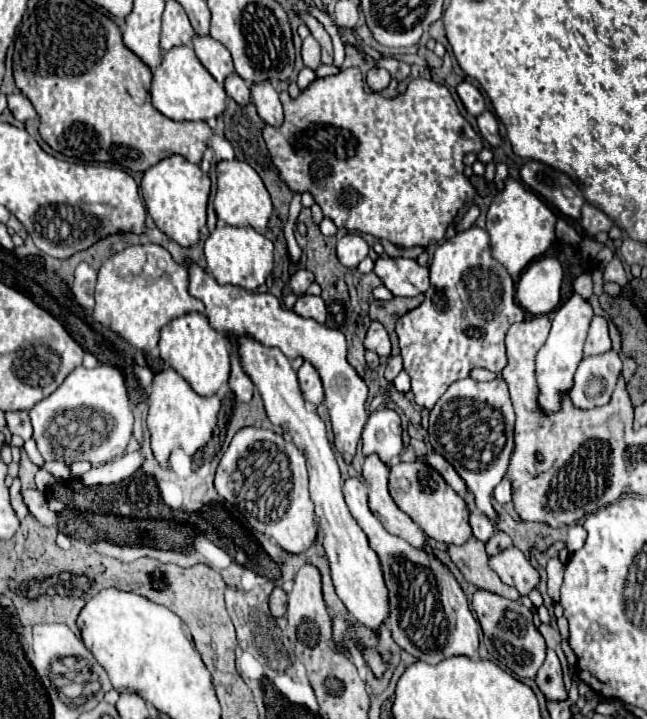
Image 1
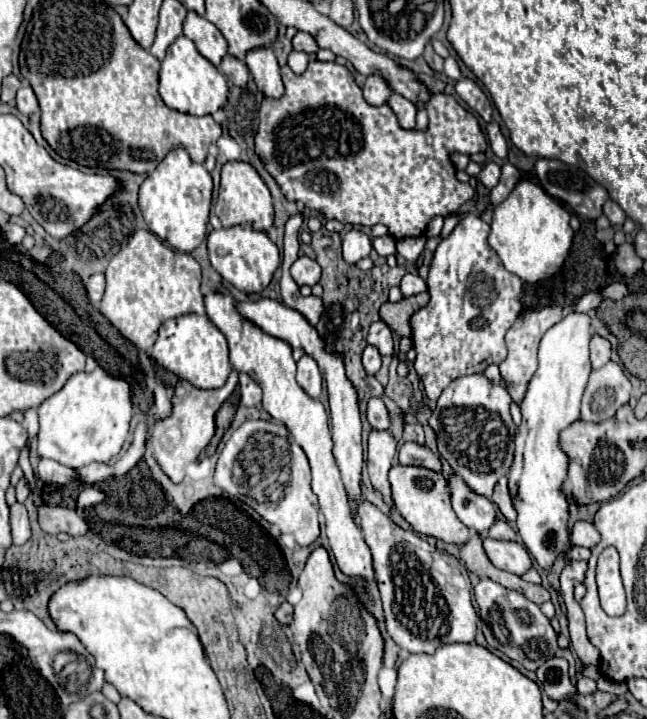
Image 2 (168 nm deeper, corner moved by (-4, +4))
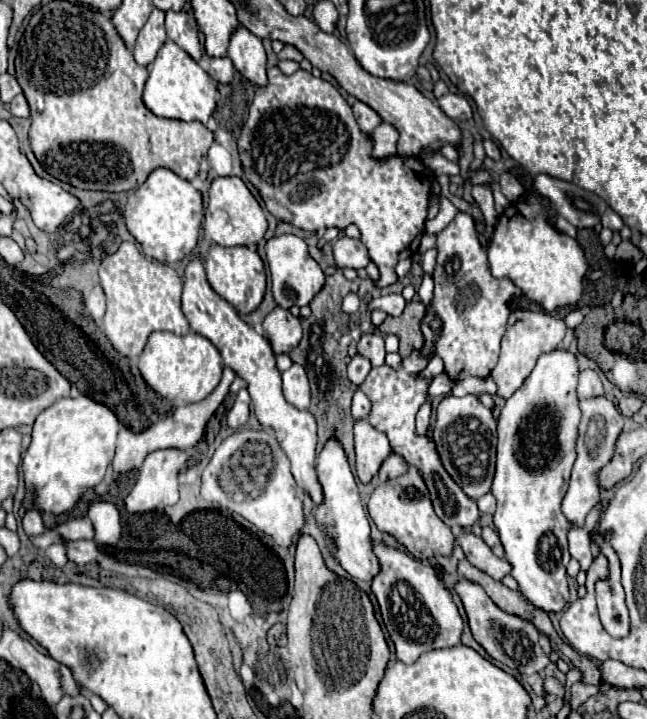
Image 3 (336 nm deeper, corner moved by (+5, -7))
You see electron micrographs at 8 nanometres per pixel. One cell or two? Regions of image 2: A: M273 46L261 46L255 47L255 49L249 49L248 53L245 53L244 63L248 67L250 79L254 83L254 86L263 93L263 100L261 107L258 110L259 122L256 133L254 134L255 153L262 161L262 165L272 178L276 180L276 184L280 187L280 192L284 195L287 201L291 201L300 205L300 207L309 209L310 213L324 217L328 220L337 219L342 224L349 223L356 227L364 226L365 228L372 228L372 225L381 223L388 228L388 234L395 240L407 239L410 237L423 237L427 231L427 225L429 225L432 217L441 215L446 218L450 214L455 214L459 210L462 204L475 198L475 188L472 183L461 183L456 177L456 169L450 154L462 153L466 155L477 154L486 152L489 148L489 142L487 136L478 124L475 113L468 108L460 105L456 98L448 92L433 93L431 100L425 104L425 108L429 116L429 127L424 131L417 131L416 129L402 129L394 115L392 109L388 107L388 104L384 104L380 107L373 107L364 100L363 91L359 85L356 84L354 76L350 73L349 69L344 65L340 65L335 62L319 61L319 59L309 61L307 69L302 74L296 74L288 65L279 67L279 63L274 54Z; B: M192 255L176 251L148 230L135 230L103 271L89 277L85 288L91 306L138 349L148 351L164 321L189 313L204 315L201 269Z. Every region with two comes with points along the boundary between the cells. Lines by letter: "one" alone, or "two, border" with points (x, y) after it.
A: two, border (281, 68), (280, 77), (284, 88), (283, 92), (276, 97), (263, 96)
B: two, border (103, 270), (105, 284), (98, 310)

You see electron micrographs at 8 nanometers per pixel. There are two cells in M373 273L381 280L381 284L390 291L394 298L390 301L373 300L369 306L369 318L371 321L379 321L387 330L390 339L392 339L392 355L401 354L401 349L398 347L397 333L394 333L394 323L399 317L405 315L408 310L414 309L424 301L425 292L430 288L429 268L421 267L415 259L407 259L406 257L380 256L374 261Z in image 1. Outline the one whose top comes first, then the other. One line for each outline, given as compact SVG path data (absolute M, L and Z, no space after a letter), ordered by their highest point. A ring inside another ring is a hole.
M383 255L374 261L373 273L394 297L415 297L430 288L429 268L421 267L415 259Z
M419 294L409 298L394 297L390 301L373 300L370 303L369 318L371 321L379 321L387 330L390 339L392 339L392 355L401 354L401 349L398 347L399 340L396 337L397 333L394 333L394 323L408 310L418 307L424 298L425 294Z

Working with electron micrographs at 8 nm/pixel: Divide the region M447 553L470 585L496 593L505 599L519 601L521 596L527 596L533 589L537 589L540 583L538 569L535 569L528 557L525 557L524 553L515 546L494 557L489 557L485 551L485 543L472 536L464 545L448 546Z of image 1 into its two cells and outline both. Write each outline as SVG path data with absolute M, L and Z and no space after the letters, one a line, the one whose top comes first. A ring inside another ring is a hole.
M472 536L464 545L448 546L447 553L470 585L512 601L519 601L521 598L518 590L502 582L498 574L490 567L485 543L477 540L476 537Z
M515 546L489 557L489 564L500 580L509 587L517 589L521 596L527 596L540 583L538 569L535 569L528 557Z

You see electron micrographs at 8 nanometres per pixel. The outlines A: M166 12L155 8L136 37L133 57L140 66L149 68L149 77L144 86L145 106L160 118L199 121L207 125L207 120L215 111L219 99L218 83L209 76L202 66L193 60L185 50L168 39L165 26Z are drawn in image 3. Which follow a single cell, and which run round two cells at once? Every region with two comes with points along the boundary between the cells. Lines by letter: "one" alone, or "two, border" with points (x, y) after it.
A: two, border (167, 38), (156, 52), (149, 67)

